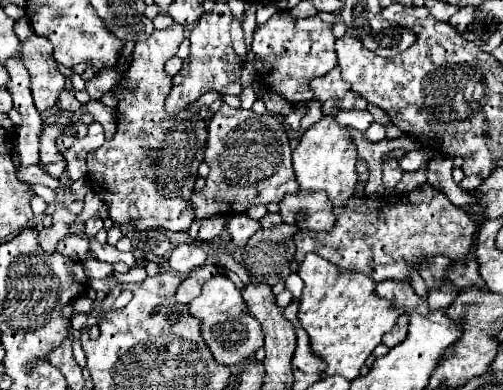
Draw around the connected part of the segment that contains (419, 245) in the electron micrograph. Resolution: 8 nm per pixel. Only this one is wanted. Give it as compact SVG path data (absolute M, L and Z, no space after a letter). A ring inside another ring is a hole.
M424 183L424 185L418 185L414 191L400 195L398 205L390 205L388 201L384 201L384 207L382 207L382 199L378 199L378 197L362 197L362 199L352 197L352 199L348 199L348 203L344 207L336 207L336 225L332 231L304 229L294 235L296 261L302 263L306 253L316 253L346 271L364 273L364 275L372 277L376 283L384 281L384 279L408 281L410 279L408 263L412 263L418 269L420 261L424 261L426 257L438 255L438 253L446 255L450 261L466 259L470 245L472 245L474 231L476 231L474 221L462 209L452 205L450 199L440 189L432 187L430 183Z

